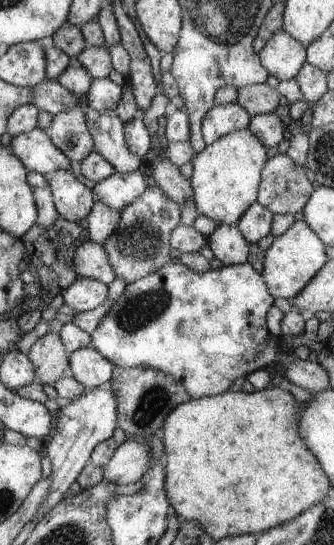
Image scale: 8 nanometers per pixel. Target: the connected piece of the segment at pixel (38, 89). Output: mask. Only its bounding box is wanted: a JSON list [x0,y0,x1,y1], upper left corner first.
[30,79,79,115]

